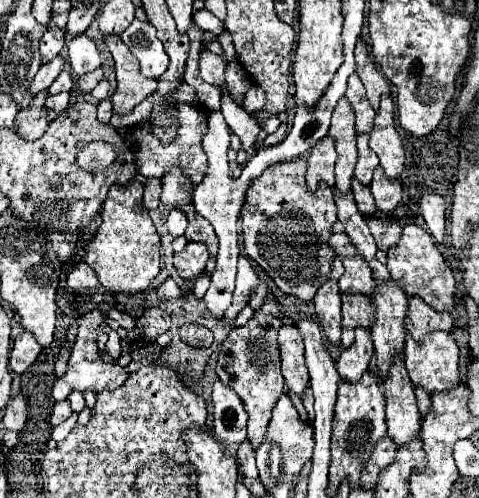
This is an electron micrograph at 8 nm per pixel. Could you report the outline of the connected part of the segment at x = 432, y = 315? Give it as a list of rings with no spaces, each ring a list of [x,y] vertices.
[[[419,296],[407,298],[407,316],[405,316],[405,328],[415,338],[421,340],[423,334],[443,330],[451,332],[453,318],[449,312],[437,312],[429,304],[425,304]]]

